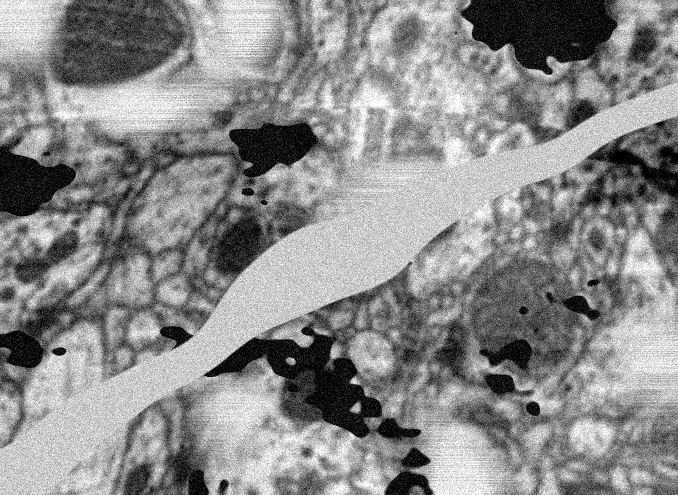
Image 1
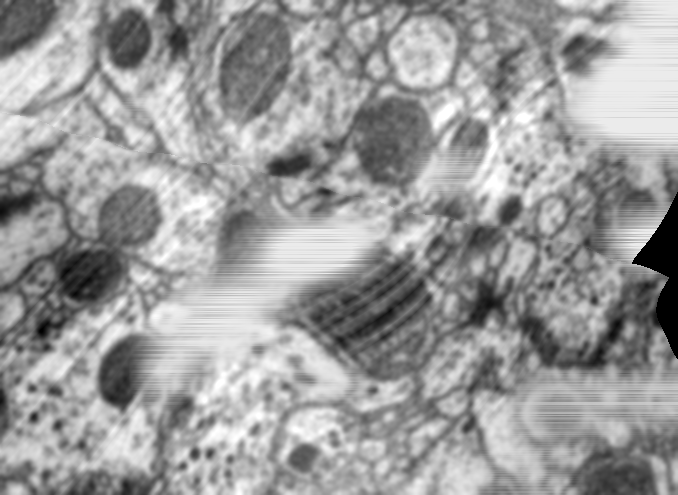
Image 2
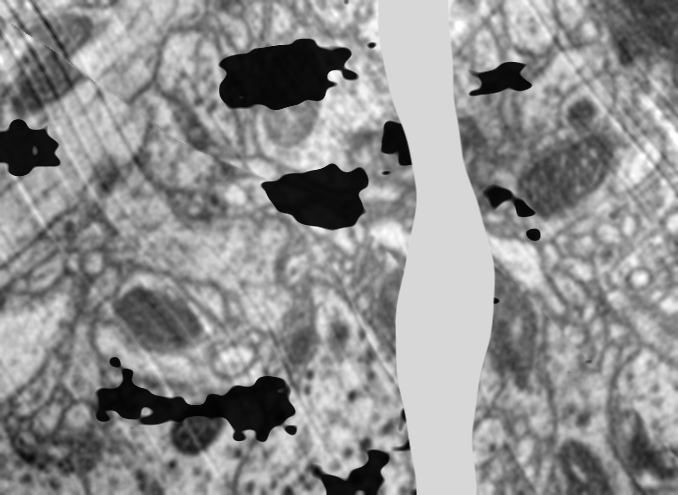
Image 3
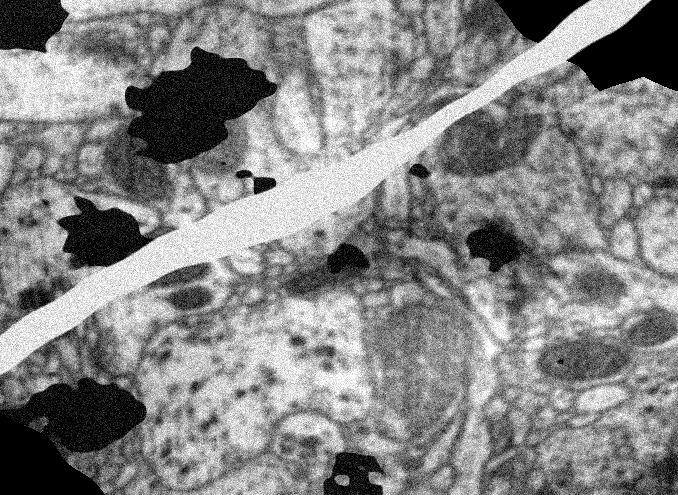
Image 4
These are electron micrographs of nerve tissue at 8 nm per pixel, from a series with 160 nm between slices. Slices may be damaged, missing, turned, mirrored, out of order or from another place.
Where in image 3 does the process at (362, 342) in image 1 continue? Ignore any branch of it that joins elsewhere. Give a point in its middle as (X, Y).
(233, 360)

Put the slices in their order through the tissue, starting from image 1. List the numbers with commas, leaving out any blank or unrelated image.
1, 2, 4, 3

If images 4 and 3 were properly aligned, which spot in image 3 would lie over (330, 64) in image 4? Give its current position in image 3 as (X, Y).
(186, 112)

